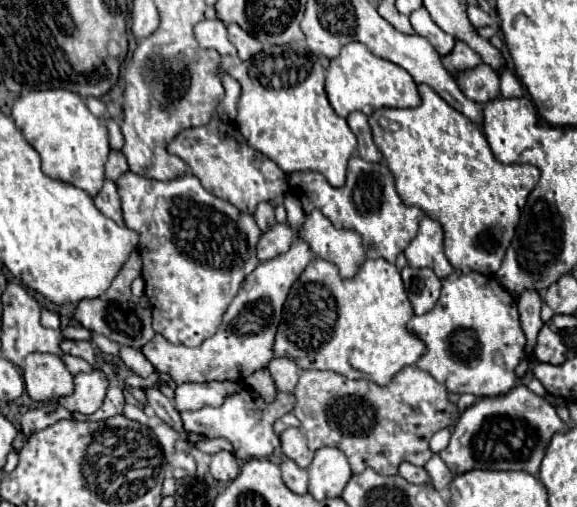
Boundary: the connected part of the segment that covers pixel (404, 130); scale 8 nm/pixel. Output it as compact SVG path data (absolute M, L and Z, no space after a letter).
M427 84L419 86L419 94L423 102L417 108L375 110L369 118L373 140L383 152L387 166L395 176L395 186L403 204L419 206L427 216L441 222L445 230L445 256L449 258L451 266L461 270L463 274L473 270L483 276L493 276L501 266L505 250L515 234L521 210L527 202L529 192L537 186L541 172L537 166L531 164L501 164L493 156L491 146L477 124L473 124L453 106L449 106Z

